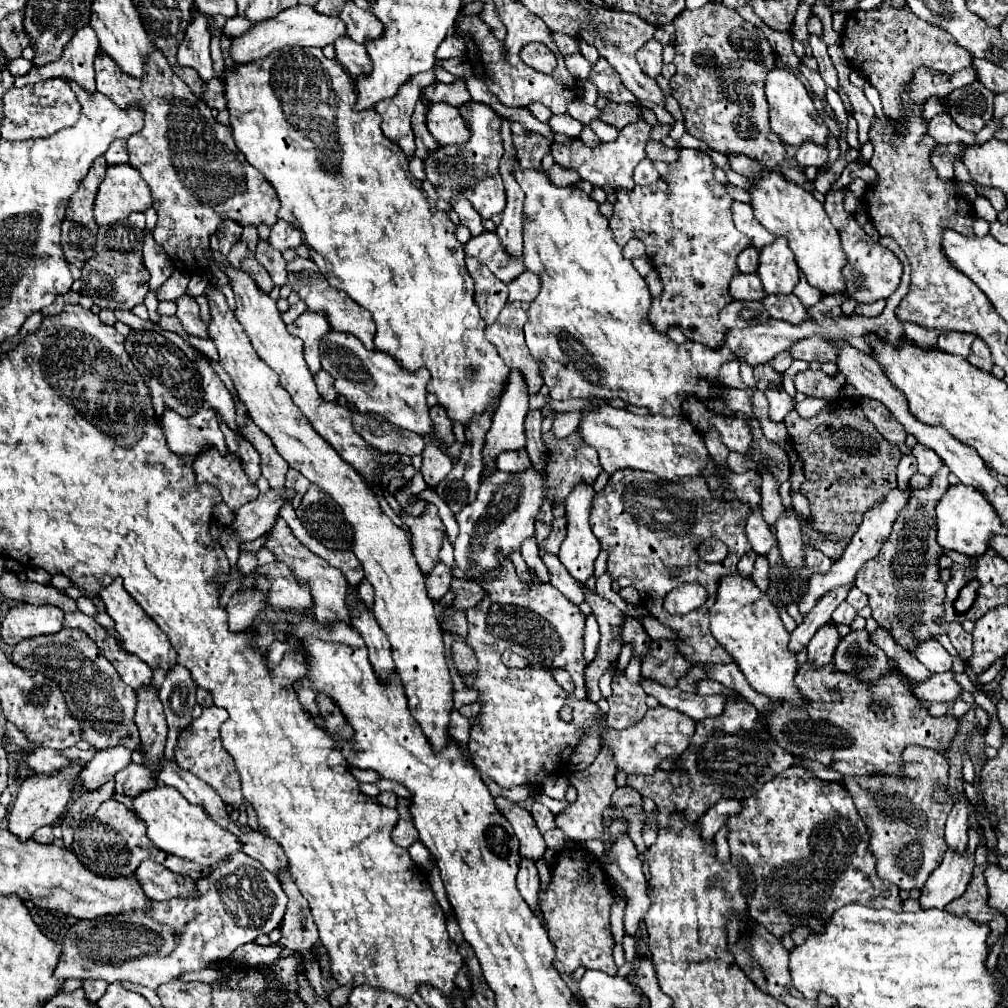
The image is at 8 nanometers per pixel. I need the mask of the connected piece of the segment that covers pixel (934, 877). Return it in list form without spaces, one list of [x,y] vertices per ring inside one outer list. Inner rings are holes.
[[[970,829],[964,853],[958,853],[954,849],[946,851],[944,861],[940,863],[940,867],[934,869],[922,889],[922,895],[918,899],[922,909],[944,909],[948,903],[952,903],[966,891],[972,879],[974,851],[978,845],[980,833],[976,829]]]

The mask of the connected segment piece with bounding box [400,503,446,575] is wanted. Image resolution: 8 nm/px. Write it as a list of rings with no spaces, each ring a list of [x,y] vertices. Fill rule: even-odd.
[[[428,503],[418,517],[402,513],[400,519],[412,533],[412,549],[420,571],[424,575],[430,575],[434,565],[440,561],[438,553],[446,537],[446,529],[438,517],[438,509],[432,503]]]

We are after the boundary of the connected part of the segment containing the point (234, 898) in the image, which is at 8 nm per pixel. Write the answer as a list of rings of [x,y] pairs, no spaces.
[[[238,853],[234,861],[220,863],[214,867],[210,877],[198,879],[198,889],[202,891],[200,899],[168,899],[168,901],[152,901],[152,911],[148,913],[130,913],[116,917],[102,917],[92,921],[78,921],[70,927],[64,947],[62,959],[58,961],[56,975],[62,979],[106,979],[114,981],[132,981],[144,985],[148,989],[158,989],[162,983],[176,981],[184,971],[206,969],[212,961],[228,957],[236,947],[254,941],[258,935],[268,935],[276,927],[280,927],[288,897],[280,887],[276,875],[270,875],[256,859],[250,859],[246,853]]]

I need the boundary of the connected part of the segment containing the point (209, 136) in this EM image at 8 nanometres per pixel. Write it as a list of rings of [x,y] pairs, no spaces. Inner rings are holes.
[[[156,49],[148,57],[144,67],[146,75],[142,79],[124,75],[120,67],[106,53],[102,53],[102,59],[96,59],[94,67],[96,67],[96,89],[102,95],[114,101],[120,109],[138,105],[144,113],[142,131],[130,135],[128,139],[128,157],[130,157],[128,163],[142,173],[144,181],[152,189],[154,209],[158,213],[154,239],[166,251],[166,255],[170,257],[170,261],[178,271],[188,275],[206,273],[210,237],[218,231],[222,221],[232,219],[242,227],[246,225],[272,227],[278,221],[276,213],[280,209],[280,203],[278,197],[274,195],[274,187],[264,179],[262,173],[258,173],[254,167],[250,167],[250,163],[246,163],[242,151],[236,147],[232,139],[230,127],[222,127],[220,123],[216,123],[208,105],[196,99],[196,95],[188,89],[188,85],[174,75],[160,49]]]

